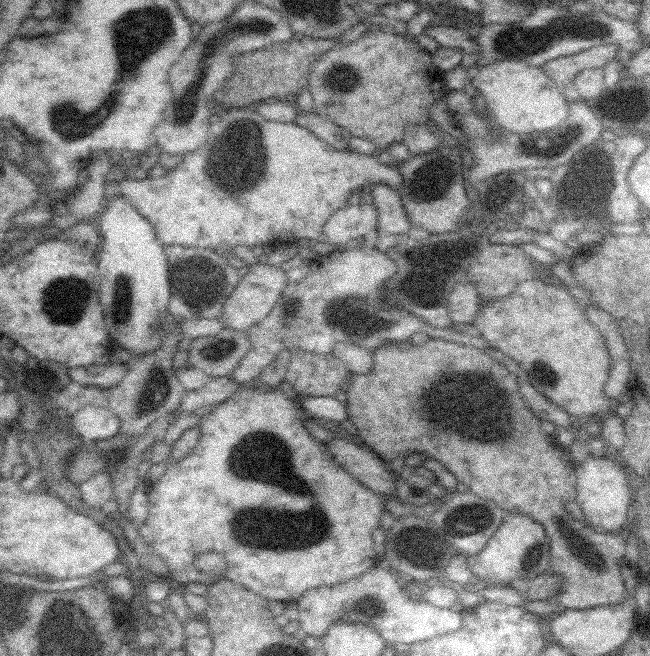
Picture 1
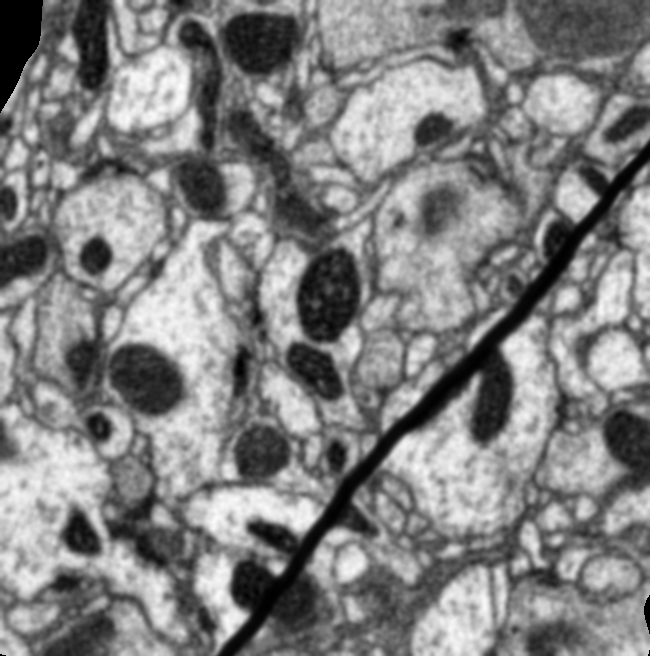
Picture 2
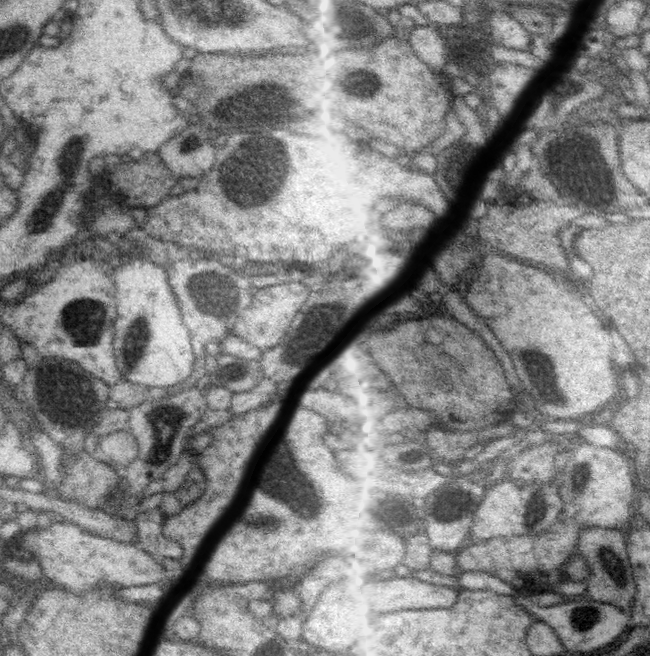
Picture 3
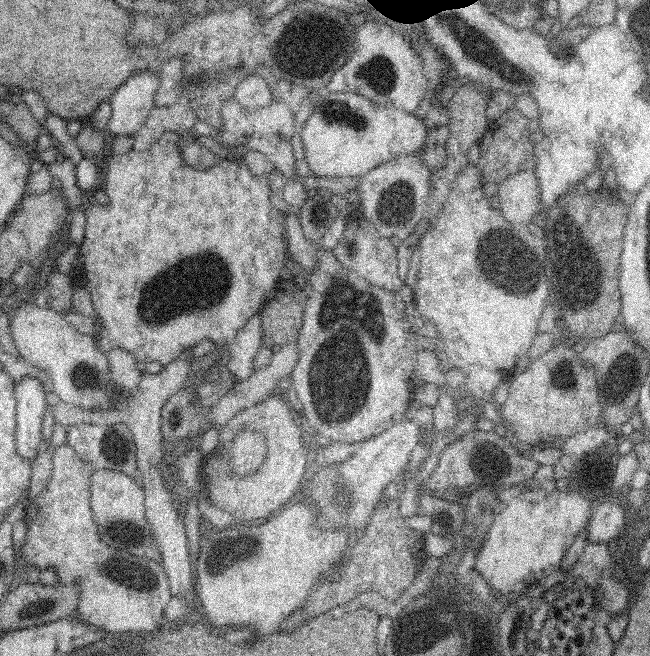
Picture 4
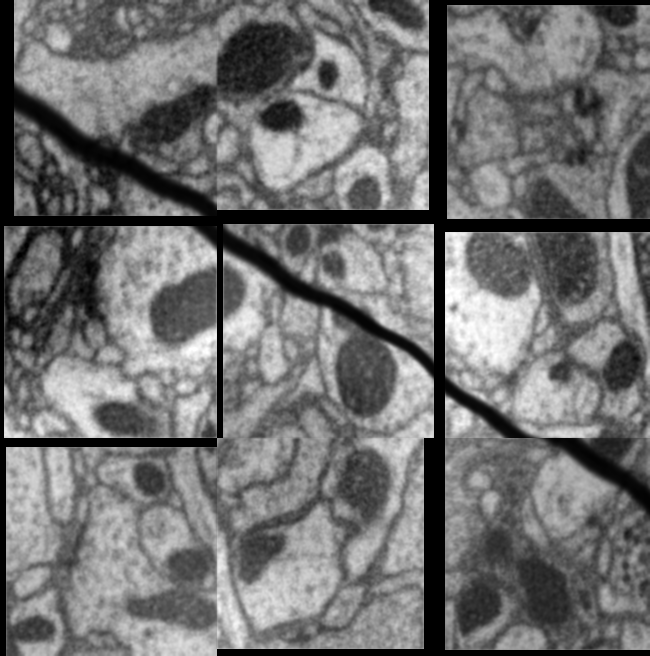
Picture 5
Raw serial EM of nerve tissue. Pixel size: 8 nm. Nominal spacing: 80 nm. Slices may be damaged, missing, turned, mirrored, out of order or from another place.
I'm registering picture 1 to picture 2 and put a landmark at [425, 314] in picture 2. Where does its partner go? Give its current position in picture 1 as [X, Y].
[370, 405]

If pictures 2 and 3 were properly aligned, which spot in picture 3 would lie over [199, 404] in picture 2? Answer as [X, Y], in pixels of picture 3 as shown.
[242, 229]

